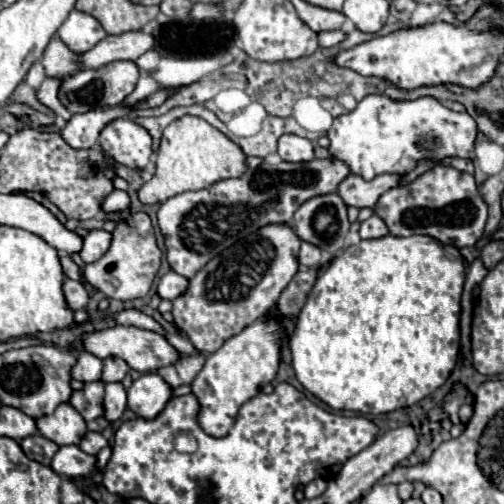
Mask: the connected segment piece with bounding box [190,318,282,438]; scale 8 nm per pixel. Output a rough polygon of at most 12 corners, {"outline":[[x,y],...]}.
{"outline":[[260,318],[206,356],[198,424],[226,436],[276,378],[282,328]]}

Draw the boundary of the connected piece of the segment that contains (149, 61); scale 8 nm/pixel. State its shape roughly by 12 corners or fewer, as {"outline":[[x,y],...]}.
{"outline":[[154,50],[142,54],[134,64],[152,72],[160,62]]}

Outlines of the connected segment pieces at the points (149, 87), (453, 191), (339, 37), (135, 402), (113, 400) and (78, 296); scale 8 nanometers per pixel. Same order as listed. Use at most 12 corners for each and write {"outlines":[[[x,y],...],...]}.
{"outlines":[[[142,74],[134,92],[120,104],[132,108],[152,96],[160,84],[150,74]],[[434,166],[384,192],[392,236],[474,246],[488,206],[474,182]],[[342,30],[320,32],[318,42],[324,48],[340,44],[346,34]],[[156,372],[128,390],[128,408],[154,420],[172,396]],[[120,382],[104,384],[104,418],[114,422],[126,410]],[[64,280],[70,310],[88,304],[88,292],[78,280]]]}

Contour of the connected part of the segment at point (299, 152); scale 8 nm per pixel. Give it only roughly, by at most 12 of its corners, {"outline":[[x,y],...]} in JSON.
{"outline":[[284,134],[278,154],[286,162],[314,160],[314,146],[308,138]]}

